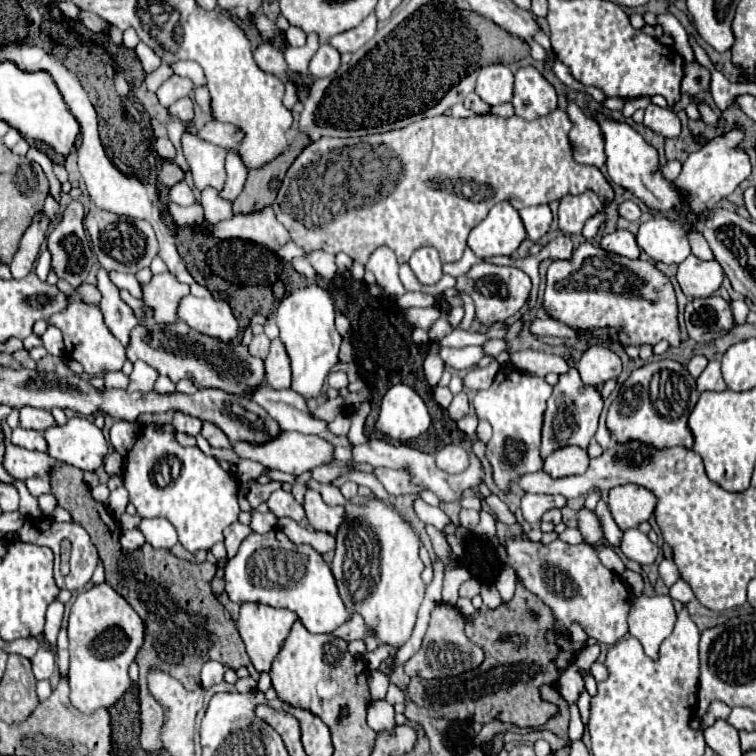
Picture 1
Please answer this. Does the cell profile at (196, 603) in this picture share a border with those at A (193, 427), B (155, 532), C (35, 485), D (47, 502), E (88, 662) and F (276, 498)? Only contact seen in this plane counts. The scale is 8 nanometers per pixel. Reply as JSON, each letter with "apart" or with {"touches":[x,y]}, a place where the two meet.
{"A":"apart","B":{"touches":[157,548]},"C":{"touches":[50,486]},"D":{"touches":[55,498]},"E":{"touches":[136,614]},"F":"apart"}

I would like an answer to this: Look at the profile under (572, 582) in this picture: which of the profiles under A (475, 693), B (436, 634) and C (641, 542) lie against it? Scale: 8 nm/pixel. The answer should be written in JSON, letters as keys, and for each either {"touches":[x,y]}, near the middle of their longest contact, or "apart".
{"A":{"touches":[538,597]},"B":"apart","C":"apart"}

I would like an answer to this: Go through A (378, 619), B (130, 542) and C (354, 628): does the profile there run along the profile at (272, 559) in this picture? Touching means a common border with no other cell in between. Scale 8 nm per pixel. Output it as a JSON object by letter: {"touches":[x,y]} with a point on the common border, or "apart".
{"A":{"touches":[337,588]},"B":"apart","C":{"touches":[342,623]}}

